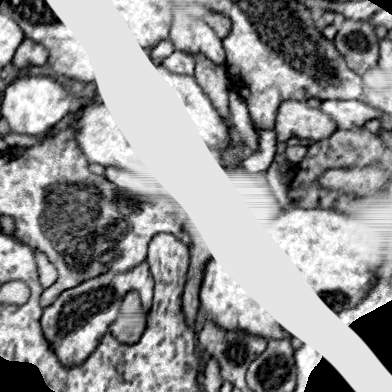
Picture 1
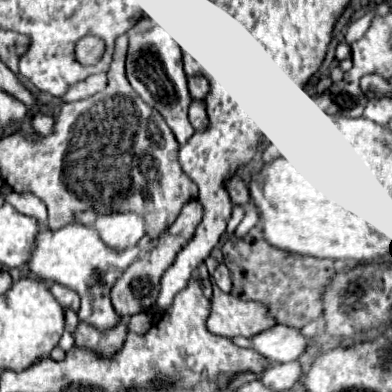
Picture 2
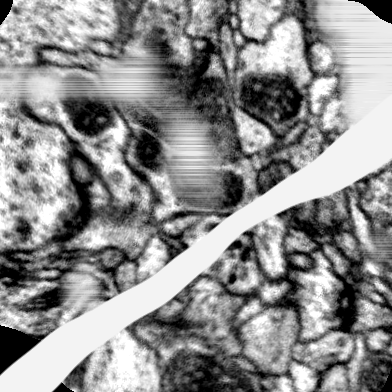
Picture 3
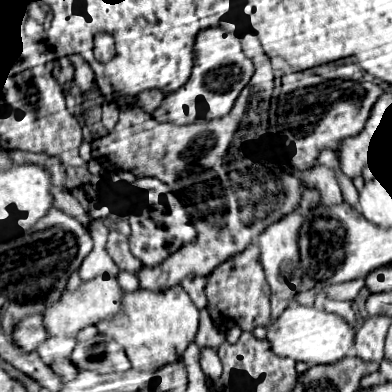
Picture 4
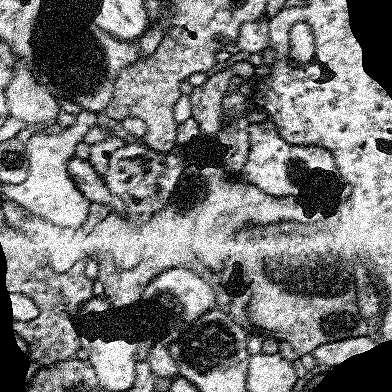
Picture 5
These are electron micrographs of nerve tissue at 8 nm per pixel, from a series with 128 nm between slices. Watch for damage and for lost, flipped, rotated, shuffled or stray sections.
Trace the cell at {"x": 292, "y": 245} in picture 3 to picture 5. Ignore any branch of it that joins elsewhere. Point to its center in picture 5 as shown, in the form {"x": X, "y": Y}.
{"x": 97, "y": 213}

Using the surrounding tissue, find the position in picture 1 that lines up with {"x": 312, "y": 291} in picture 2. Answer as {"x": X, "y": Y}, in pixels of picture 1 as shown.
{"x": 376, "y": 180}

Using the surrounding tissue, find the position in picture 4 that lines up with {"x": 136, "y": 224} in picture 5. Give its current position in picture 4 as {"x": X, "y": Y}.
{"x": 215, "y": 247}

